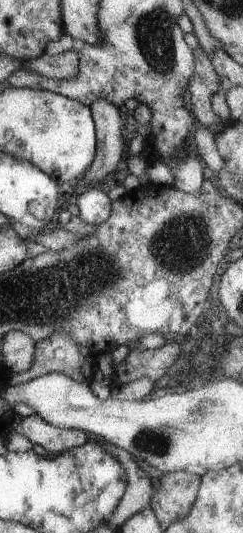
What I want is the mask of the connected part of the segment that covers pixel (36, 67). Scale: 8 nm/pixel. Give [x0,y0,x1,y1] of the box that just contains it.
[22,46,79,80]

